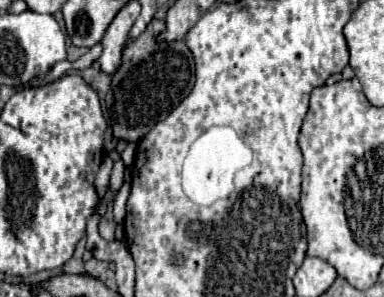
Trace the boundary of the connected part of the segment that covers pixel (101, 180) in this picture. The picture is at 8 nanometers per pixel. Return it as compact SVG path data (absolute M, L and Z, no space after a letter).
M107 155L107 157L103 159L103 163L101 163L101 169L99 169L97 177L95 177L95 187L97 187L99 197L103 197L103 195L105 195L105 189L107 189L107 185L109 185L111 167L113 167L113 159Z

